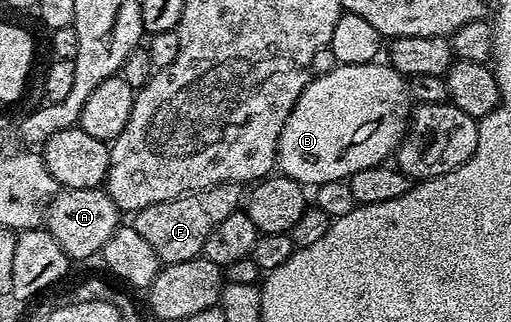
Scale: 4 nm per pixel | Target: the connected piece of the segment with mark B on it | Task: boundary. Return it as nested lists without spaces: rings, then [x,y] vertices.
[[[389,63],[378,64],[337,64],[332,71],[311,76],[284,123],[284,131],[280,131],[276,165],[282,175],[305,187],[317,187],[324,183],[347,180],[354,173],[389,162],[395,156],[398,144],[406,134],[412,100],[406,90],[407,78]]]

